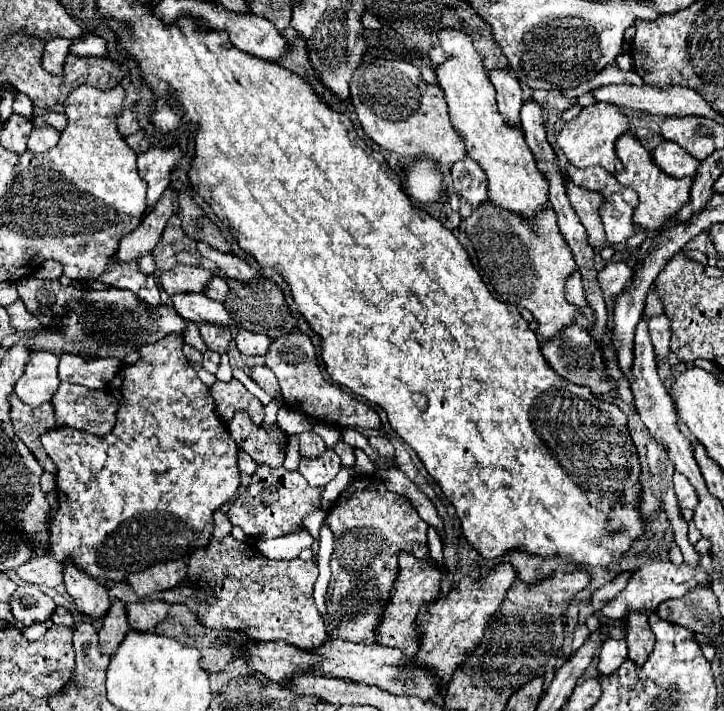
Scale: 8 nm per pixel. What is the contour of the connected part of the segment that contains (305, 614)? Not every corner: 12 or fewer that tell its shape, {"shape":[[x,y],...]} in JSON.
{"shape":[[229,534],[161,592],[203,626],[325,642],[313,560],[269,560]]}

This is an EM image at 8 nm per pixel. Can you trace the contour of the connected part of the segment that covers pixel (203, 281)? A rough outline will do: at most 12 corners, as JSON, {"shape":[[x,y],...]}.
{"shape":[[177,264],[161,274],[167,294],[205,292],[211,270]]}

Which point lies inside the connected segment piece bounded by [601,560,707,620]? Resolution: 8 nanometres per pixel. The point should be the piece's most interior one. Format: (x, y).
(658, 581)

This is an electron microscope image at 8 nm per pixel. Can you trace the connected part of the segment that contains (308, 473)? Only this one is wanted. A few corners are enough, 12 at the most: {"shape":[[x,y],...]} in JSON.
{"shape":[[335,450],[301,456],[299,472],[311,486],[326,486],[340,471]]}

